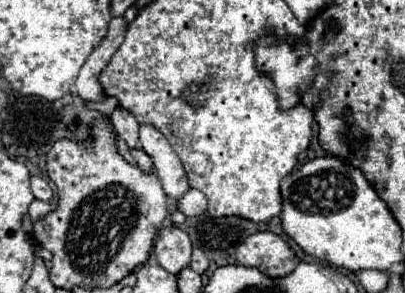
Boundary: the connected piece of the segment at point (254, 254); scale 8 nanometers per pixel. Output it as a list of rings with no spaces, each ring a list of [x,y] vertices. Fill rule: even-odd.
[[[270,231],[246,237],[236,249],[236,261],[244,267],[256,267],[268,277],[284,277],[300,263],[290,245]]]

